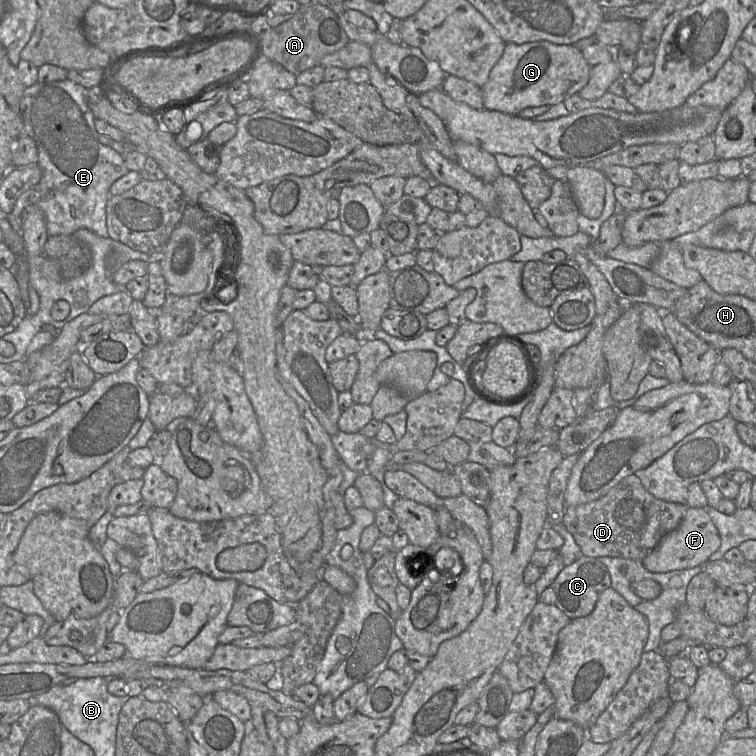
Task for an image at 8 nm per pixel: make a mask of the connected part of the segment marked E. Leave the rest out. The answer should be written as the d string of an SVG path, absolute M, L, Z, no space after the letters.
M69 79L49 83L37 82L24 90L20 113L23 134L31 137L38 150L37 164L42 177L33 187L35 204L44 212L49 236L72 235L81 228L88 229L101 237L109 237L106 224L106 204L110 197L110 186L130 170L125 166L123 154L110 146L101 144L94 126L95 116L88 106L90 90Z

